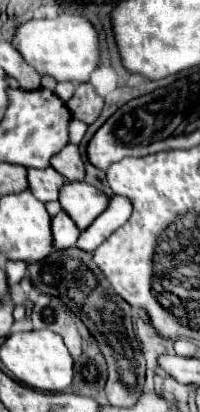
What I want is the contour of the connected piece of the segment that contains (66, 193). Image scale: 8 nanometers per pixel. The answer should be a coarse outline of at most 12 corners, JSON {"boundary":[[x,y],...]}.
{"boundary":[[85,181],[65,183],[61,207],[85,231],[109,195]]}

